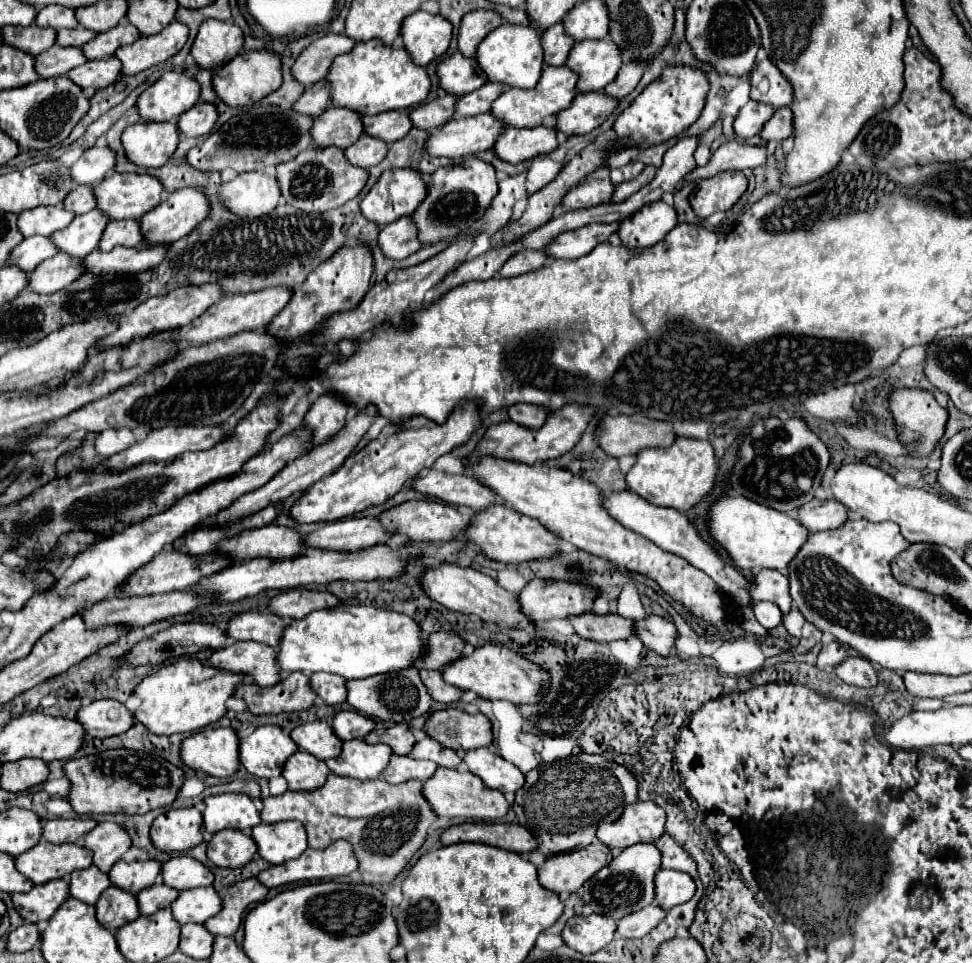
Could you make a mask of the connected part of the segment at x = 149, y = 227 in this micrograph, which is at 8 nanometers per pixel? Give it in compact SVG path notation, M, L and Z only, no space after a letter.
M200 188L176 190L176 192L168 194L158 208L154 208L154 210L150 210L148 214L142 216L144 240L150 242L150 244L168 246L168 244L184 238L184 236L190 234L200 222L204 222L204 218L208 216L208 210L210 210L210 198L204 194L204 190L200 190Z

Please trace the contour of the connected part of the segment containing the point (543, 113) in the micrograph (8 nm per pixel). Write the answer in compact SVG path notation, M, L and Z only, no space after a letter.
M544 66L540 84L532 90L506 90L500 94L492 104L492 114L500 118L506 126L514 128L534 128L544 124L548 116L556 116L560 110L566 110L572 102L572 98L578 94L576 90L578 74L574 70L568 70L568 66Z

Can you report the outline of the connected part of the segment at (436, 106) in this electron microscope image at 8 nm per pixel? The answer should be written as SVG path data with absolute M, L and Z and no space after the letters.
M454 94L438 96L436 100L426 102L426 104L418 106L416 110L412 110L410 120L416 128L422 128L422 130L440 128L440 126L444 126L444 122L450 122L454 118L456 100L458 100L458 96L454 96Z

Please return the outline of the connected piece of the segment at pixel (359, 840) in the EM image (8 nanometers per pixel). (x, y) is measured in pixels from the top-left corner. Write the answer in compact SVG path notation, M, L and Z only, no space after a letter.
M330 774L326 784L310 790L310 792L286 792L282 796L270 796L264 802L264 810L260 812L262 822L282 822L282 820L298 820L304 824L308 832L308 846L324 848L336 840L348 840L352 844L354 854L358 856L358 870L362 874L364 884L390 884L410 862L414 852L422 846L428 828L436 822L432 814L432 806L428 806L422 794L420 780L408 780L400 786L384 782L382 778L376 780L356 780L344 778L338 774Z

